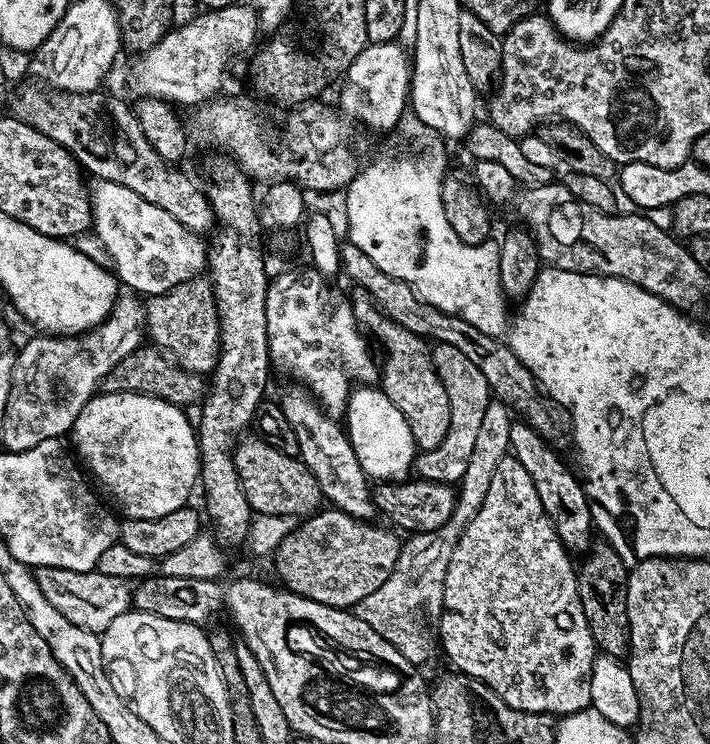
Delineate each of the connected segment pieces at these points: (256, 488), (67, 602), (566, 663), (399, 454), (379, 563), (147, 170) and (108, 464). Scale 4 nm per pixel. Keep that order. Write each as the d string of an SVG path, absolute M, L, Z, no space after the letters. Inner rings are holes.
M244 434L236 441L232 458L238 470L238 482L242 482L242 494L246 494L246 502L253 513L304 518L321 507L318 482L299 456L282 454L282 450L274 450L261 436Z
M38 568L35 569L34 575L50 606L54 606L58 614L70 618L74 626L82 626L82 630L103 634L110 622L114 622L114 618L126 614L132 608L133 585L122 578L110 578L110 574L95 570L79 572L61 568Z
M509 454L498 462L494 469L494 478L490 482L490 490L486 490L486 499L482 502L482 510L470 518L462 538L458 538L458 546L454 546L454 554L450 554L450 566L446 570L446 582L444 583L444 607L439 613L440 619L440 644L448 655L451 667L465 676L473 676L481 680L490 690L494 690L510 706L514 706L523 712L550 712L557 718L563 718L581 712L583 708L591 705L590 678L592 664L598 655L598 649L594 638L590 634L590 626L586 622L586 614L582 614L582 602L578 598L578 582L576 581L576 568L573 557L564 548L563 542L558 538L554 530L551 518L542 510L542 502L538 498L538 490L534 490L534 482L530 474L522 467L516 457Z
M359 385L348 396L344 424L359 465L369 479L376 482L405 479L415 465L418 454L413 431L394 402L383 389L373 385Z
M328 506L301 519L294 531L282 538L274 553L276 572L284 579L283 587L302 598L352 610L366 594L374 594L390 578L401 543L401 537L391 527L350 518L350 514Z
M35 83L11 93L11 115L15 119L34 126L34 130L46 134L46 138L58 142L76 157L87 173L93 172L96 180L118 182L118 186L134 190L134 194L146 198L146 202L154 202L154 206L178 218L186 230L197 234L213 231L217 219L207 191L199 188L186 173L179 172L179 167L167 164L158 150L146 142L146 134L142 134L142 126L129 101L120 100L105 90L57 92L43 83Z
M101 391L82 406L82 414L78 414L70 433L75 455L89 473L96 475L95 483L116 499L115 507L120 507L127 519L162 518L162 514L171 514L189 503L188 495L200 478L200 441L193 421L191 424L184 412L187 411L181 405L162 398L125 392Z

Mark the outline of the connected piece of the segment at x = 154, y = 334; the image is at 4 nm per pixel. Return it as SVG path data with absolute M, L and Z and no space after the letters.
M195 276L161 296L147 297L144 326L147 339L155 347L163 348L186 370L208 374L215 368L220 353L220 319L211 279Z

